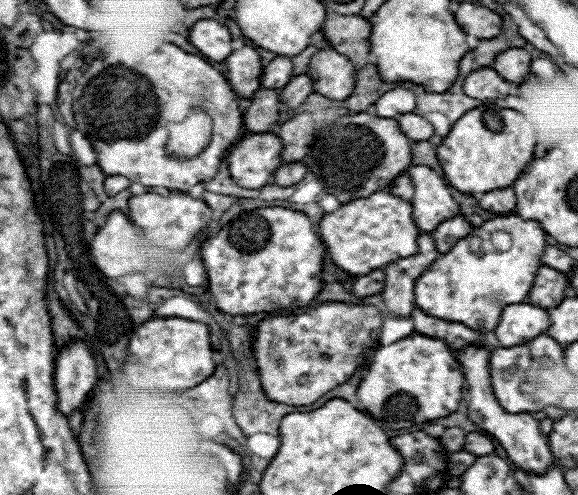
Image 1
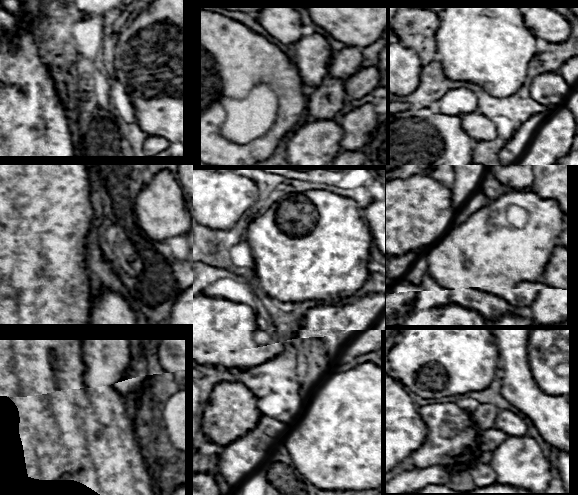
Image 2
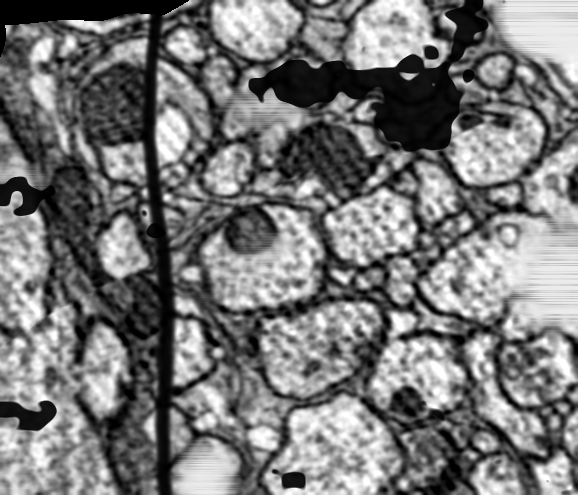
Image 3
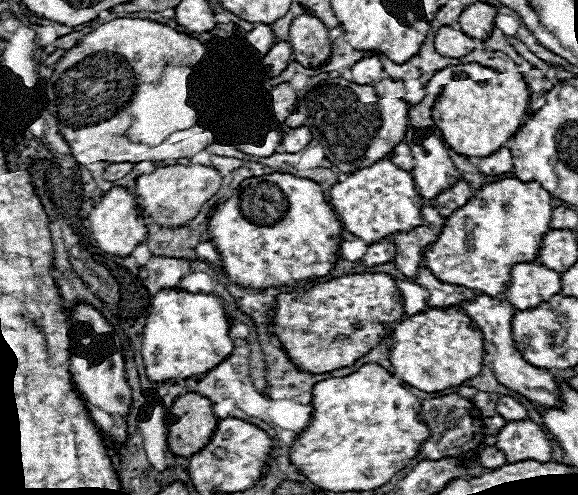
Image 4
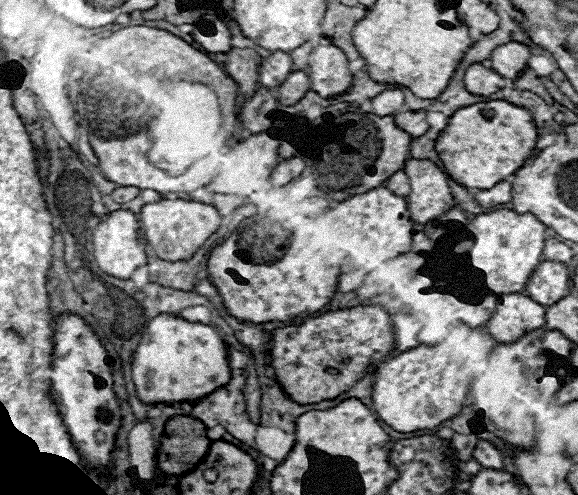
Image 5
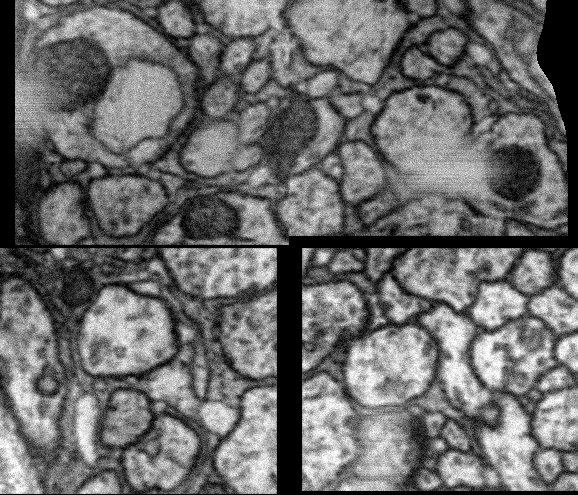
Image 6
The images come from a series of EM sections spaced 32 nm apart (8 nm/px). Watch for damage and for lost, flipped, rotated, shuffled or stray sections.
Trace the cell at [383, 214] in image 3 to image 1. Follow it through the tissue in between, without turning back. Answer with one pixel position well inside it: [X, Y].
[364, 235]

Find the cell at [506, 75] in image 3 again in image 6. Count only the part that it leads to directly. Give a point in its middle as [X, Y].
[449, 46]

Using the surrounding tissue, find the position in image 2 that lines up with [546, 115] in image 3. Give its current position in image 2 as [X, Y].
[577, 111]

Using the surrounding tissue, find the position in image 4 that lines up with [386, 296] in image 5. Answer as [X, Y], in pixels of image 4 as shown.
[389, 266]

